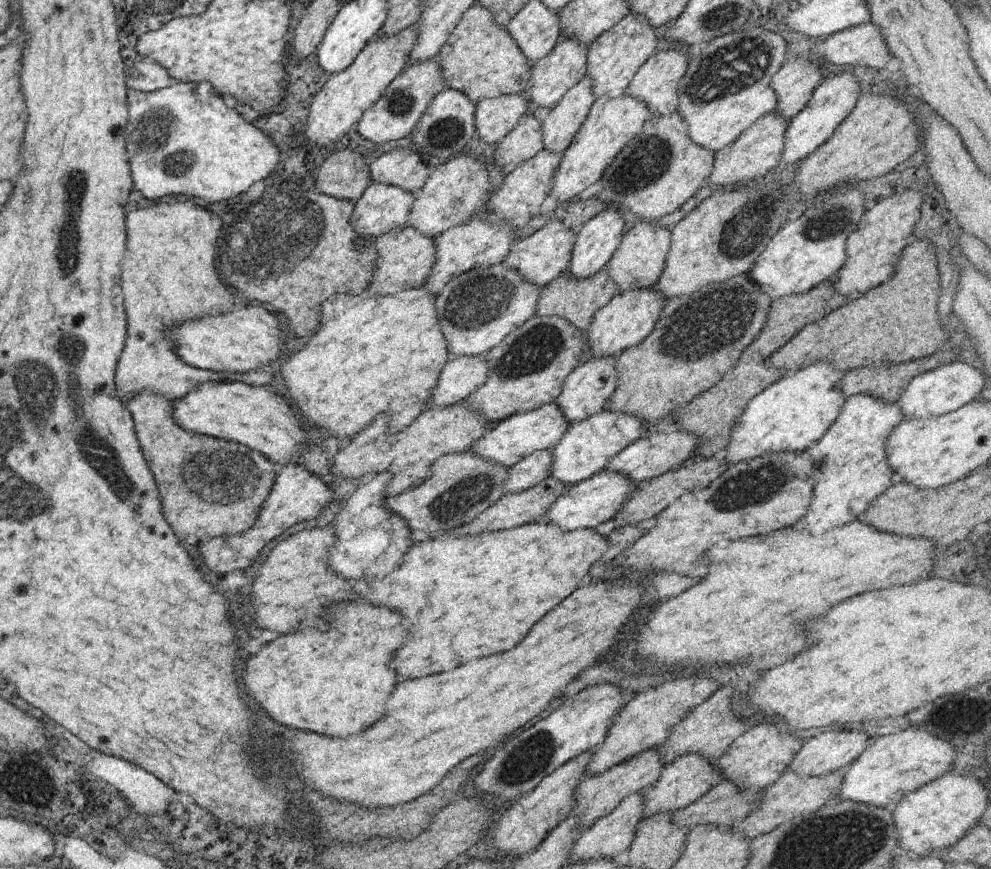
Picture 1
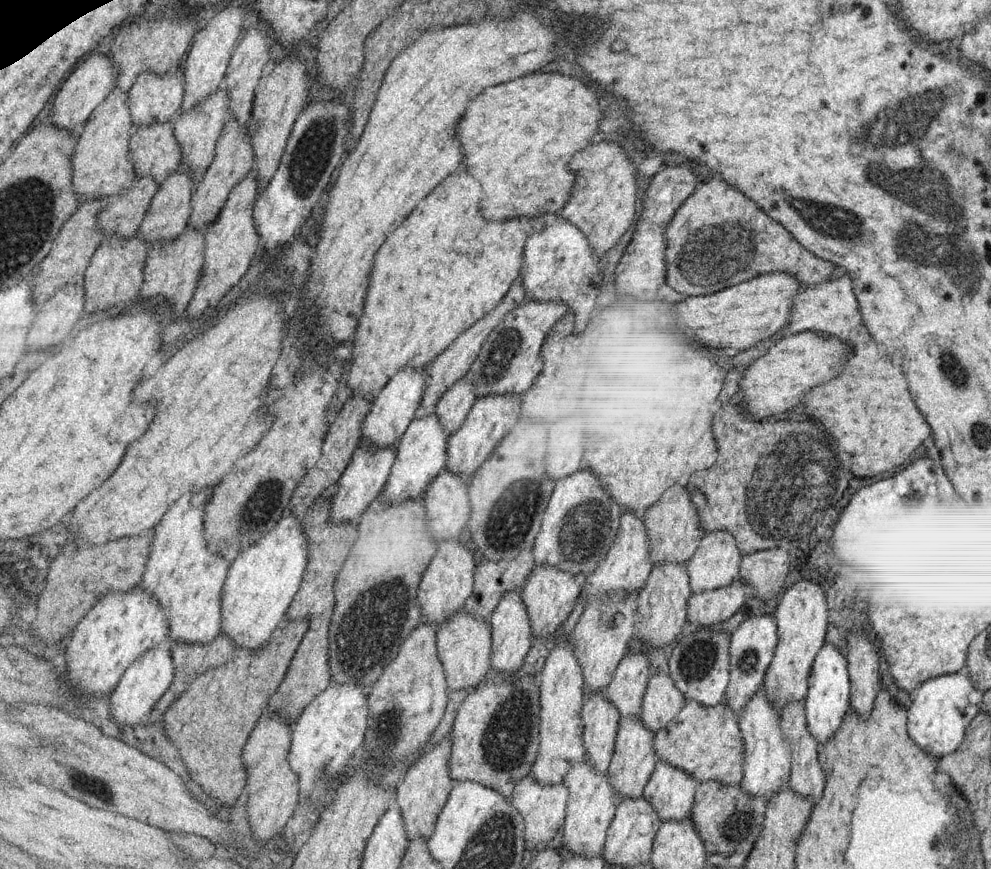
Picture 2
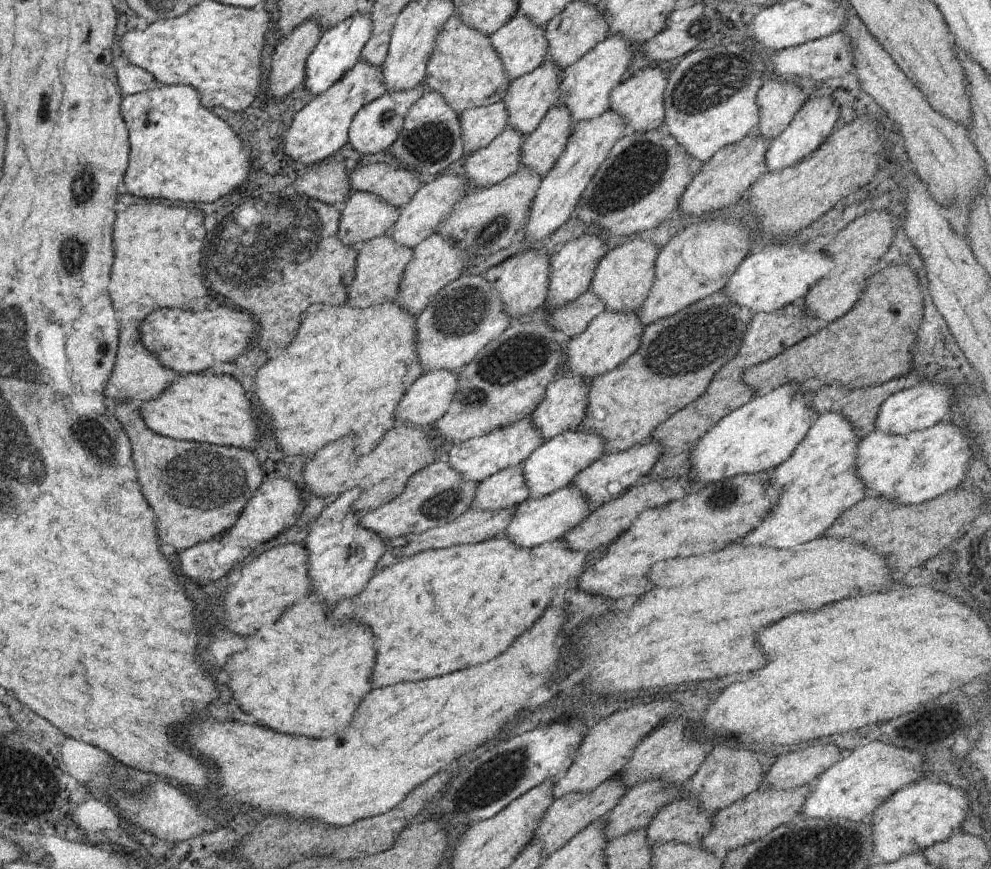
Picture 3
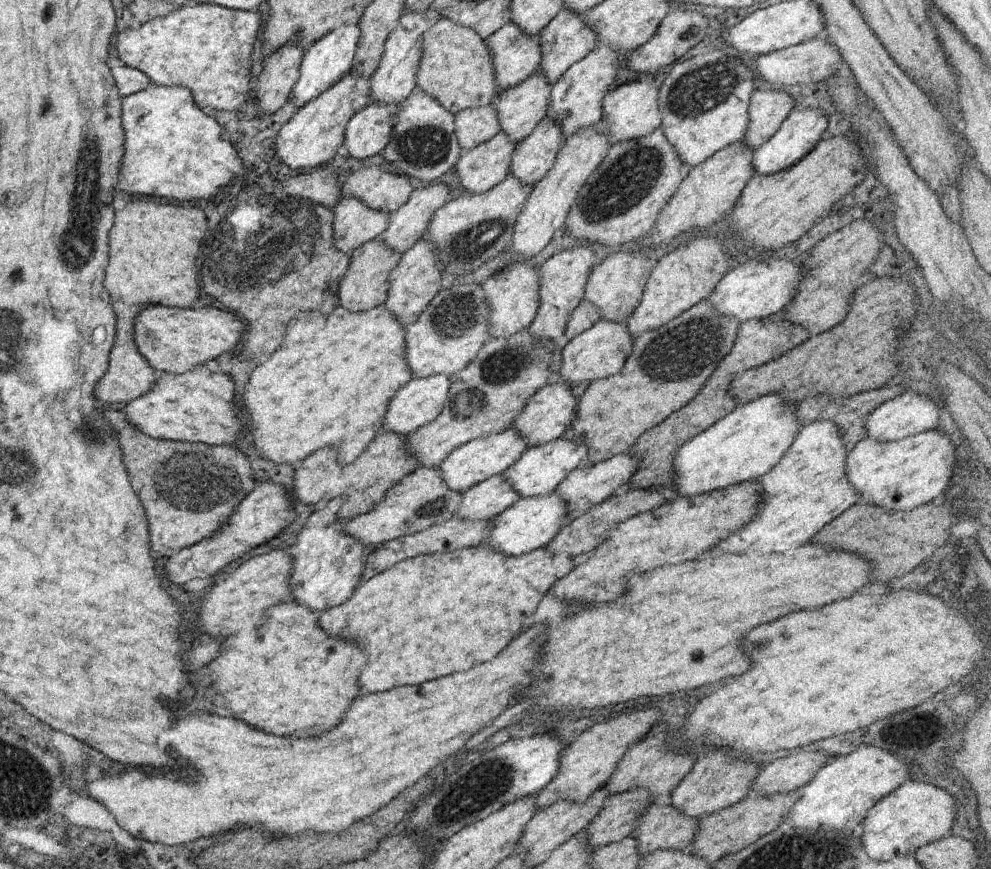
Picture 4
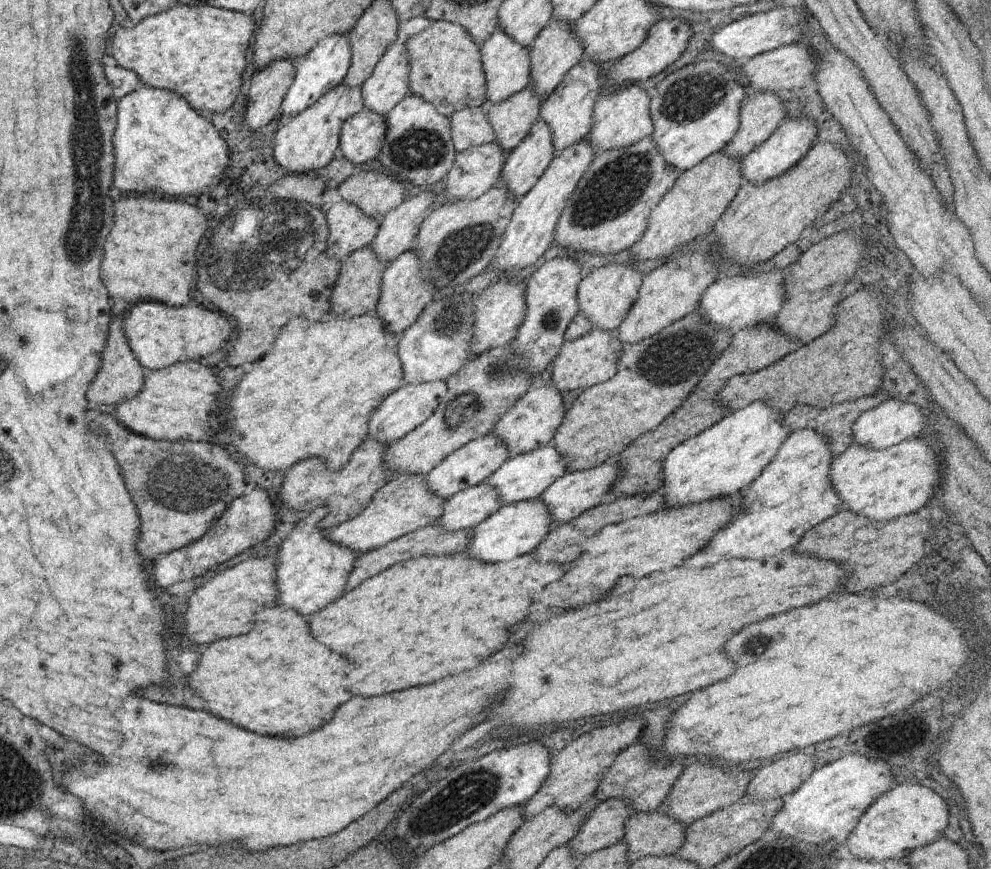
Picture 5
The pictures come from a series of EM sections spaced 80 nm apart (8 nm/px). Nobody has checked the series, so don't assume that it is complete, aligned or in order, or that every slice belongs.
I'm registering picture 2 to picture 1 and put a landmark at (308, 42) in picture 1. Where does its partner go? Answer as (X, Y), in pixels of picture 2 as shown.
(857, 676)

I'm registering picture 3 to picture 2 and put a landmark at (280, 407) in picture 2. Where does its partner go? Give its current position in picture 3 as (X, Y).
(667, 568)

